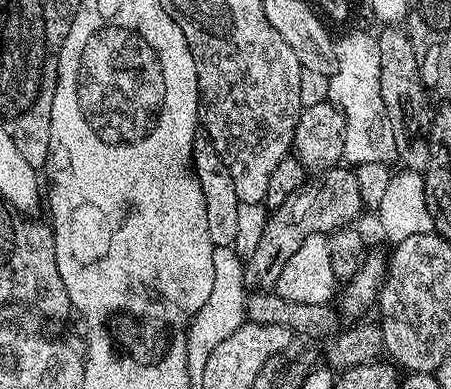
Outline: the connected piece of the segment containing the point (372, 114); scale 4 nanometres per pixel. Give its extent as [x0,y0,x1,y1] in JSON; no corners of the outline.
[327,30,396,168]

